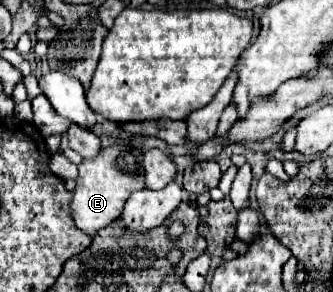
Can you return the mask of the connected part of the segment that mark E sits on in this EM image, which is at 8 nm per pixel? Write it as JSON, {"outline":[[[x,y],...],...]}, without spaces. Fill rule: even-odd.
{"outline":[[[110,145],[102,149],[102,153],[96,159],[84,159],[78,165],[78,169],[80,169],[80,177],[76,179],[72,213],[76,227],[86,231],[88,235],[94,235],[98,229],[116,221],[130,193],[146,187],[142,153],[130,145]]]}

